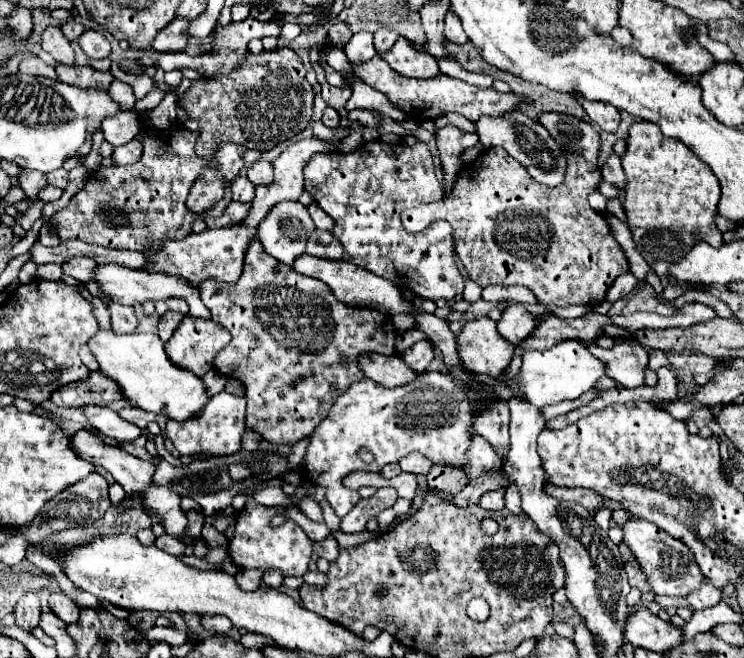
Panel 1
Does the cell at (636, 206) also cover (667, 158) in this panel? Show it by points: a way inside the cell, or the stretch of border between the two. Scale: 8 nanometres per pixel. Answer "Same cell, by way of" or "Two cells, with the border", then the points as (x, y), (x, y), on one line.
Same cell, by way of (655, 180)

